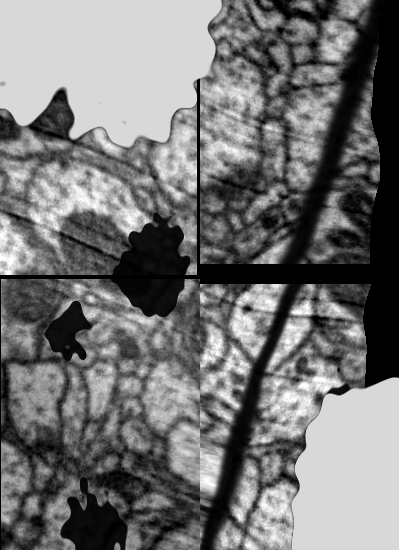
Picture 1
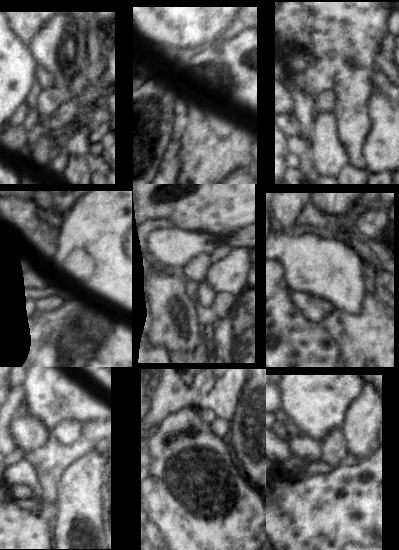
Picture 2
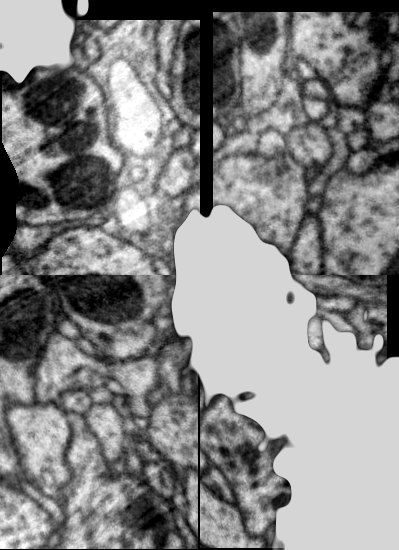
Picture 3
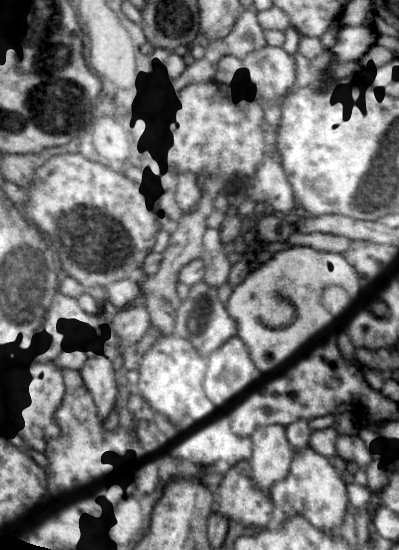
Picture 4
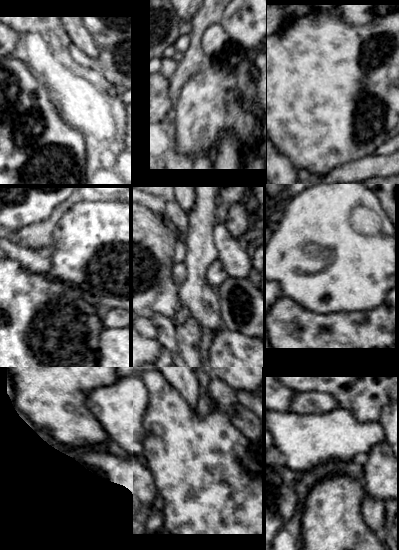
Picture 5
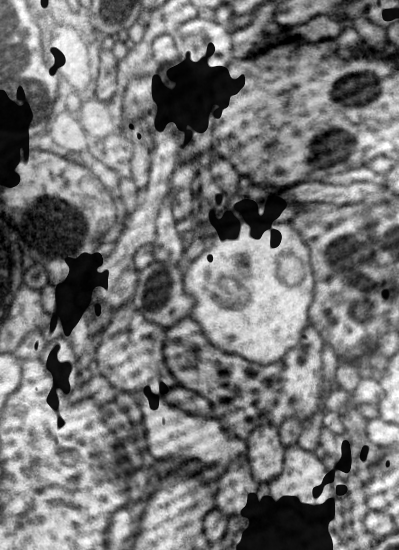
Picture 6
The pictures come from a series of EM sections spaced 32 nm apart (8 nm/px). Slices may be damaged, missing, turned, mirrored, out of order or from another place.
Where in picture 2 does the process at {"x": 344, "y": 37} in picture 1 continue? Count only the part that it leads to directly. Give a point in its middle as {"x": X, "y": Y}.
{"x": 229, "y": 275}

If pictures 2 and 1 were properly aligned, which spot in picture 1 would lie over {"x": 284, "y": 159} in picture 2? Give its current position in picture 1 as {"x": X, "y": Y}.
{"x": 147, "y": 373}

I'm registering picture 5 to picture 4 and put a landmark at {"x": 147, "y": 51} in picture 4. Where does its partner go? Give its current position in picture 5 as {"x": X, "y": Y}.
{"x": 115, "y": 95}

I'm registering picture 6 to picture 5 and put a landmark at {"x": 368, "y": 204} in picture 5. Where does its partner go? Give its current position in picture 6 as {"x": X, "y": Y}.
{"x": 299, "y": 254}

